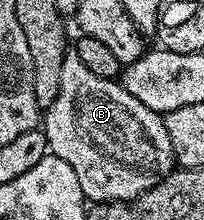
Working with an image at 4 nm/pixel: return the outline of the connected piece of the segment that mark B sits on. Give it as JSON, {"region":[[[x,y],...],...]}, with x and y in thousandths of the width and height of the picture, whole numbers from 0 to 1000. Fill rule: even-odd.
{"region":[[[363,232],[324,236],[309,268],[289,432],[270,432],[270,468],[216,500],[211,600],[235,691],[314,723],[358,764],[387,809],[387,850],[407,850],[407,886],[456,923],[657,914],[858,764],[838,614],[819,614],[804,527],[740,505],[740,486],[701,486],[701,468],[681,468],[681,450],[662,450],[662,432],[642,432],[569,364],[451,336]]]}

